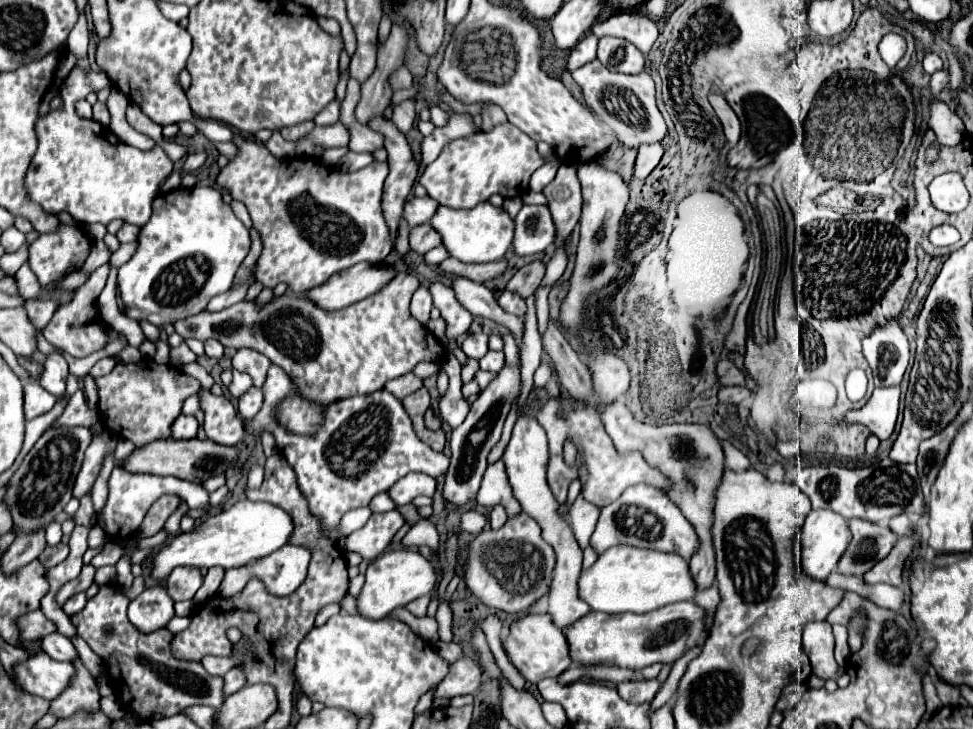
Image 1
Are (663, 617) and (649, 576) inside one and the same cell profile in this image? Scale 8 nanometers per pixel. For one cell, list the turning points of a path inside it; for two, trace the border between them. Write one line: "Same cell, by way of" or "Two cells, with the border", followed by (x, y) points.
Two cells, with the border (591, 611), (605, 612), (606, 614), (645, 614), (668, 604), (693, 600), (700, 608), (703, 608), (707, 620)

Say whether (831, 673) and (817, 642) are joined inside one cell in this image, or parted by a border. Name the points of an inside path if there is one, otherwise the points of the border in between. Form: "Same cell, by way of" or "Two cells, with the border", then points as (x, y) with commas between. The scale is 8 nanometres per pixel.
Same cell, by way of (826, 658)

